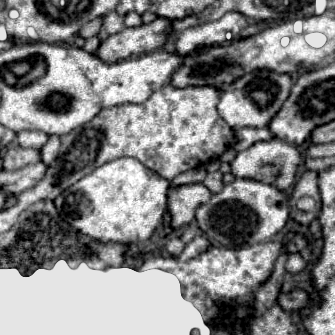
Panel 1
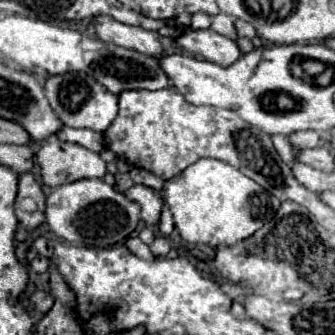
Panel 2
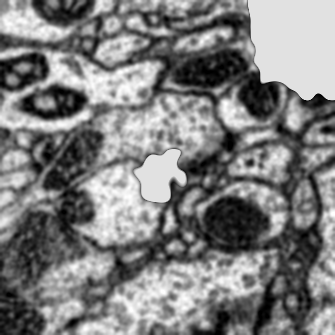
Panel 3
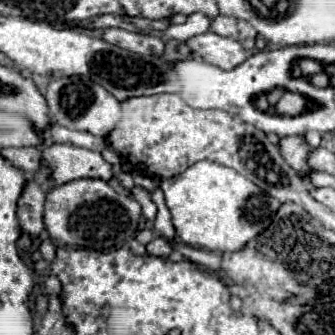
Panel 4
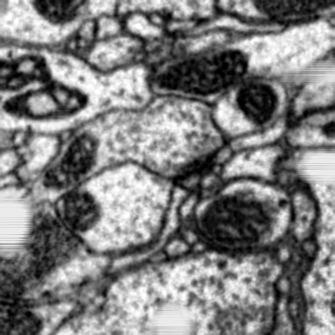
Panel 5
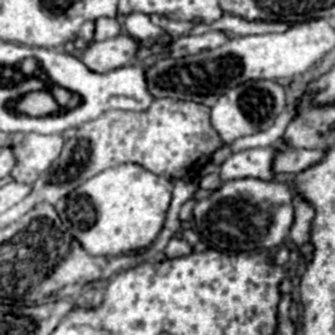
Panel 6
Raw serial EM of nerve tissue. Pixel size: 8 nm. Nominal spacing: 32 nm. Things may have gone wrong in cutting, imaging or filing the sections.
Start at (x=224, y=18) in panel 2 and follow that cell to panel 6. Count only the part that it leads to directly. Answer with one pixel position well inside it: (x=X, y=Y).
(x=107, y=28)

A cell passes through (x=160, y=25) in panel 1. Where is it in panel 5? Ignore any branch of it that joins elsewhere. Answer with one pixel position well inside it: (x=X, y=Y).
(x=106, y=54)

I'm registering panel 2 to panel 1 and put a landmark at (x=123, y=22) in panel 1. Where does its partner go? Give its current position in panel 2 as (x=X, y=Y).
(x=211, y=22)

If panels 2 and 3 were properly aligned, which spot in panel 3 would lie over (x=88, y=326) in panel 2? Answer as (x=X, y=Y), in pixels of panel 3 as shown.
(x=246, y=326)

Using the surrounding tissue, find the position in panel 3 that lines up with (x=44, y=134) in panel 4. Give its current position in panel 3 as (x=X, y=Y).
(x=290, y=134)

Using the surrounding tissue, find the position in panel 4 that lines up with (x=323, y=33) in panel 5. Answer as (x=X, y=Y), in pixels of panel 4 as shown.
(x=11, y=33)

